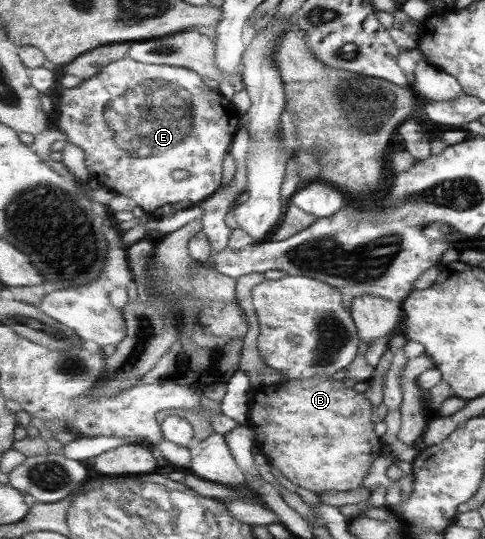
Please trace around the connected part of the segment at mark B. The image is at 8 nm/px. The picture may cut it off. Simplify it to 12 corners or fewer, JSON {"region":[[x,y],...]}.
{"region":[[331,376],[257,391],[249,425],[285,478],[352,491],[384,454],[376,406]]}

